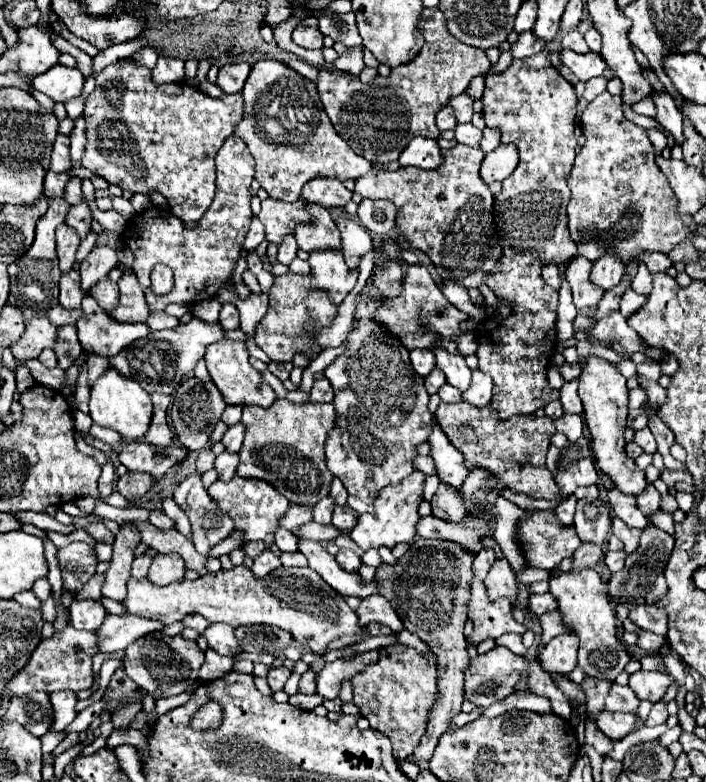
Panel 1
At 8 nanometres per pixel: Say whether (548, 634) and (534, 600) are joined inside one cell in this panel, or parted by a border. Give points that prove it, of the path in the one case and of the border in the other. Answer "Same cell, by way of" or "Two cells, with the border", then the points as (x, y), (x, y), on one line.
Two cells, with the border (536, 618), (547, 612), (558, 609)

